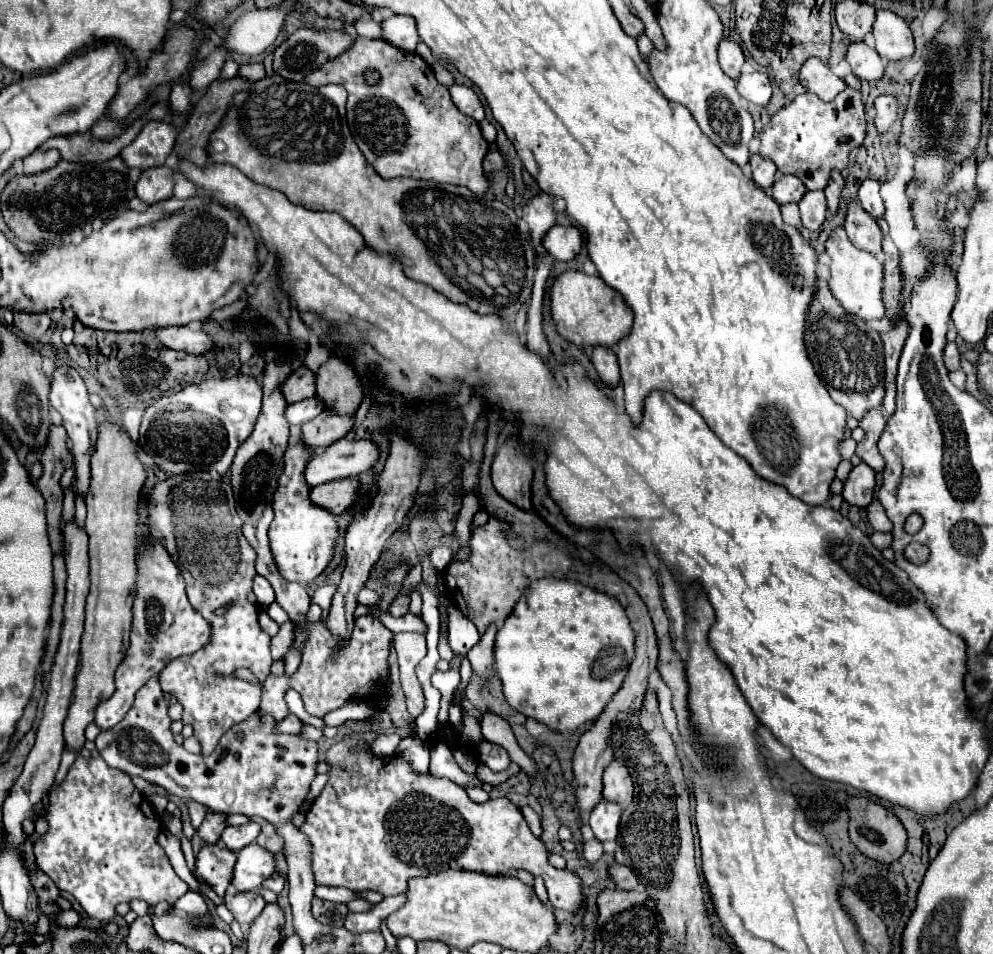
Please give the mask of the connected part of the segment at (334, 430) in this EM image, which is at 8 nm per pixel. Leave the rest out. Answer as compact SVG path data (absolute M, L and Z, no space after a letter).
M328 408L302 426L302 440L312 448L326 448L332 442L344 438L354 428L354 424L354 414L338 414Z

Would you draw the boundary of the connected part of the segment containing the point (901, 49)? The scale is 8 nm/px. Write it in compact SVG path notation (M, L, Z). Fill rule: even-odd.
M878 10L872 30L876 38L876 52L884 60L906 60L914 54L914 40L908 24L890 10Z

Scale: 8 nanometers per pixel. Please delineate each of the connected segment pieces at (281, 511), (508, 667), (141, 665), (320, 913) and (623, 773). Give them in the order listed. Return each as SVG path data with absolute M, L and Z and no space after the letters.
M300 440L292 442L284 452L284 470L278 480L278 488L274 492L274 520L270 524L270 548L274 554L274 560L278 564L280 574L286 580L304 580L304 584L310 584L316 580L326 566L330 564L334 556L334 542L340 534L340 524L336 520L336 514L330 510L314 504L310 500L310 486L304 480L304 470L310 460L310 448L302 444Z
M558 578L534 580L524 590L512 614L498 630L494 644L494 668L502 680L508 704L556 732L578 730L588 720L596 720L610 698L620 690L632 656L634 630L620 602L576 580Z
M148 536L144 540L144 554L138 558L138 592L134 600L134 624L130 634L130 648L124 662L116 670L116 692L112 698L104 700L96 708L94 722L100 728L116 726L130 704L134 702L136 692L152 678L158 676L160 670L184 656L194 654L210 642L212 626L190 606L186 598L186 584L180 568L170 560L162 542L152 542Z
M314 898L312 900L312 912L314 912L314 918L320 920L322 924L342 926L344 920L346 920L346 914L348 914L348 906Z
M612 760L606 770L604 770L604 792L602 796L606 800L614 800L614 802L626 802L626 800L632 800L634 796L634 784L632 784L632 778L628 774L628 766L618 762L618 760Z

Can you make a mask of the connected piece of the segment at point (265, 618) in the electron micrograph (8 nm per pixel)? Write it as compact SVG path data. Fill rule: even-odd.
M264 610L260 612L260 626L262 626L262 630L264 630L268 636L274 636L274 634L278 632L278 628L280 628Z

